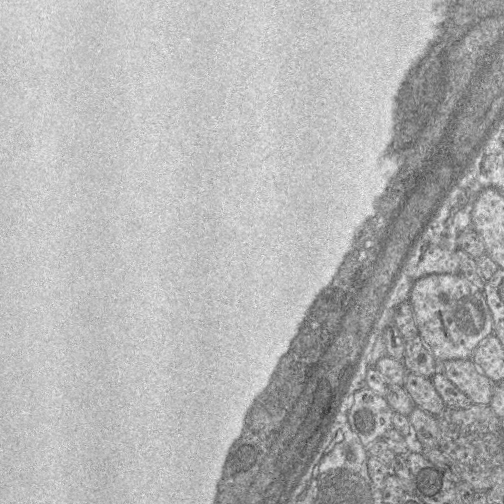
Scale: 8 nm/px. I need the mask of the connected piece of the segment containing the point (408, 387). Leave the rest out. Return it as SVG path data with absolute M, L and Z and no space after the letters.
M407 373L404 388L417 407L435 417L446 408L446 404L437 392L431 378Z

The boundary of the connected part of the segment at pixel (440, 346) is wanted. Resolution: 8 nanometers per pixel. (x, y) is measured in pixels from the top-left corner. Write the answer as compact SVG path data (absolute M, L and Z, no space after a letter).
M430 274L418 279L410 293L418 334L438 362L472 359L477 346L493 335L493 318L484 291L475 288L459 274Z

